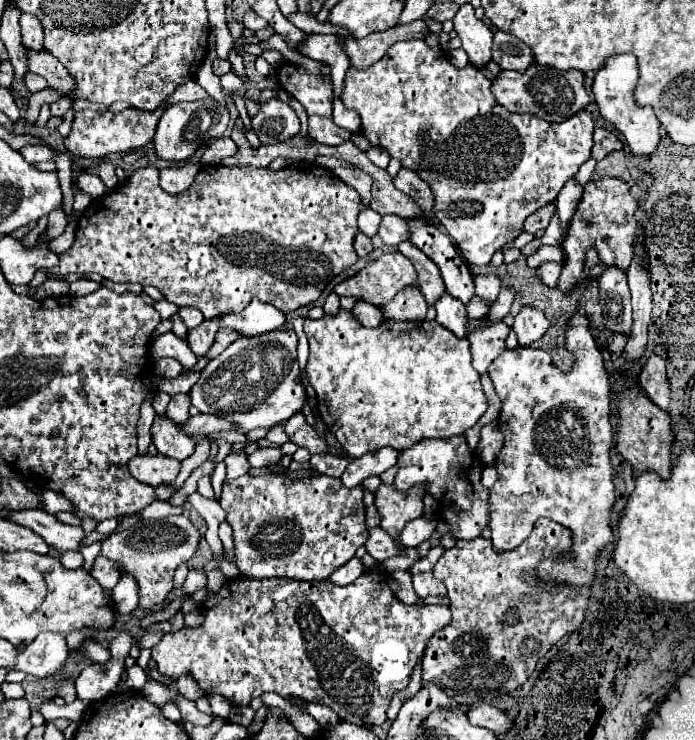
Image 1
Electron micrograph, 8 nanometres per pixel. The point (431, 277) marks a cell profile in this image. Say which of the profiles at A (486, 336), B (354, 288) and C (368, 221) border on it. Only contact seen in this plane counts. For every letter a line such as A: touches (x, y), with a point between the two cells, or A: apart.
A: apart
B: touches (411, 264)
C: apart

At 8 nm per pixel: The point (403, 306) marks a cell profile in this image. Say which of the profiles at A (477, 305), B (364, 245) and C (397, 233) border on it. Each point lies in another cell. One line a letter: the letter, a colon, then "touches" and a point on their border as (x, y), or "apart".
A: apart
B: apart
C: apart

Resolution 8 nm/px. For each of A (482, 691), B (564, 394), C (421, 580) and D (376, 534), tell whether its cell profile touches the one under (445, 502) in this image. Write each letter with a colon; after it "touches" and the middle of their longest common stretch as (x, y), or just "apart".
A: touches (468, 540)
B: touches (489, 508)
C: apart
D: apart

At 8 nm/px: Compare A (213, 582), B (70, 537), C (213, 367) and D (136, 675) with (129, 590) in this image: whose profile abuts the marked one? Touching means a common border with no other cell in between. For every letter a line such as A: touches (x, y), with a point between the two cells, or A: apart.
A: apart
B: apart
C: apart
D: apart

